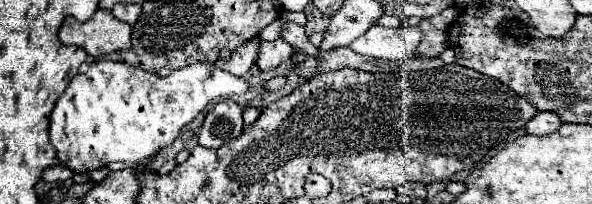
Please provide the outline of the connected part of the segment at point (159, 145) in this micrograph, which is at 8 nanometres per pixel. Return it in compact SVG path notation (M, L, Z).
M96 61L90 65L90 73L78 73L64 95L56 101L56 107L50 115L50 145L54 147L58 161L72 171L94 171L106 167L112 161L136 165L138 161L170 147L180 135L182 127L188 125L202 109L206 109L208 103L222 97L226 99L232 95L242 95L246 91L248 85L244 83L244 79L224 73L222 69L216 69L206 61L186 65L184 69L174 71L170 77L158 77L156 73L136 69L124 61Z

